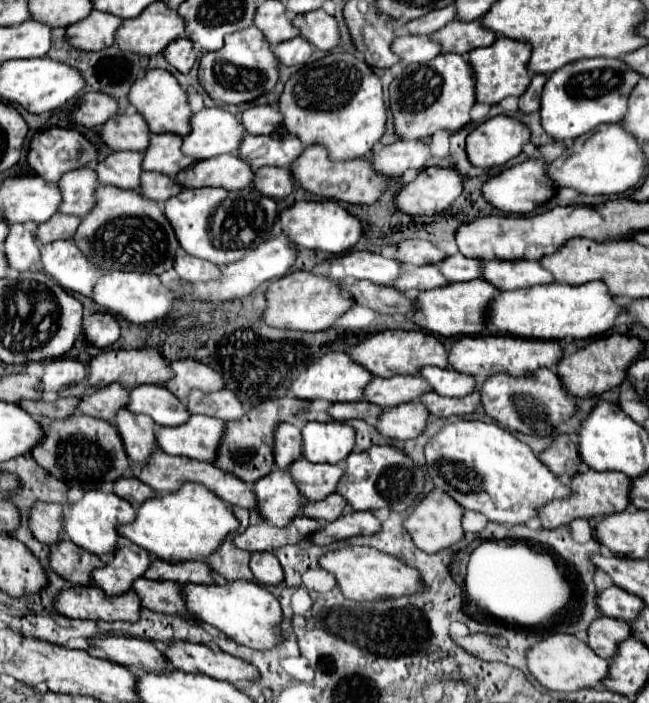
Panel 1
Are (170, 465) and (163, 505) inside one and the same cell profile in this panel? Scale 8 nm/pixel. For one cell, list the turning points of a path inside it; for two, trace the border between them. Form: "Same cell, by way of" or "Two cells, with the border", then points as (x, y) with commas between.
Two cells, with the border (157, 495), (178, 491), (184, 484), (191, 482), (206, 486), (208, 490), (216, 493), (222, 500), (225, 500), (233, 507)

